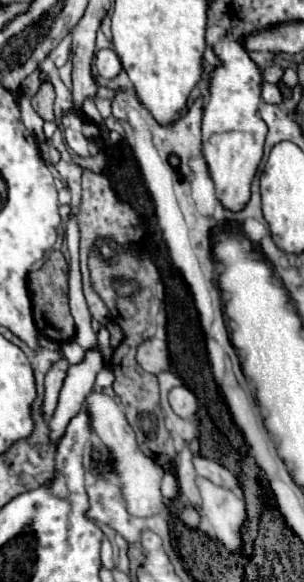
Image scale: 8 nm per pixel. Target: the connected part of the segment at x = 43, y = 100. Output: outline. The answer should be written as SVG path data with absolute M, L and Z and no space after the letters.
M45 81L33 97L33 107L41 115L43 121L53 121L53 101L55 101L53 85L49 81Z

